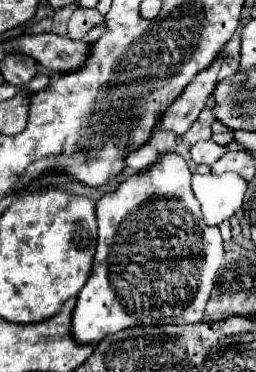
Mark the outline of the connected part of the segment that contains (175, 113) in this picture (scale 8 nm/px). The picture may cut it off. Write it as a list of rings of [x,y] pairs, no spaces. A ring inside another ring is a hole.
[[[217,58],[203,74],[197,74],[197,80],[193,80],[185,88],[183,96],[179,96],[179,100],[175,100],[163,114],[159,130],[173,130],[179,136],[187,132],[187,128],[197,120],[199,112],[205,108],[207,98],[213,94],[219,68],[221,58]]]

